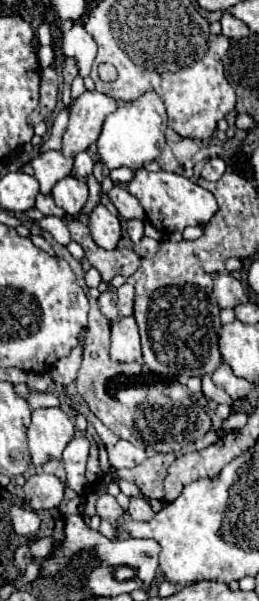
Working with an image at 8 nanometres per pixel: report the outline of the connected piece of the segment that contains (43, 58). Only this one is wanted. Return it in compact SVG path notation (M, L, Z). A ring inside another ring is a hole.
M42 46L36 56L38 56L40 68L48 68L48 66L52 66L52 62L54 62L54 50L52 50L52 46Z

